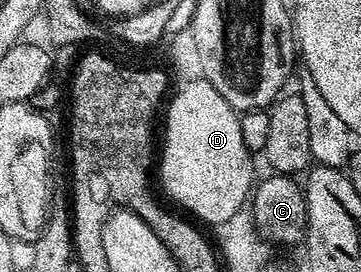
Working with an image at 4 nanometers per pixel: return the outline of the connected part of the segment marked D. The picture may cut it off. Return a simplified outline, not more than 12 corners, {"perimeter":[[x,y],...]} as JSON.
{"perimeter":[[184,82],[165,110],[157,178],[200,223],[257,182],[240,115]]}

